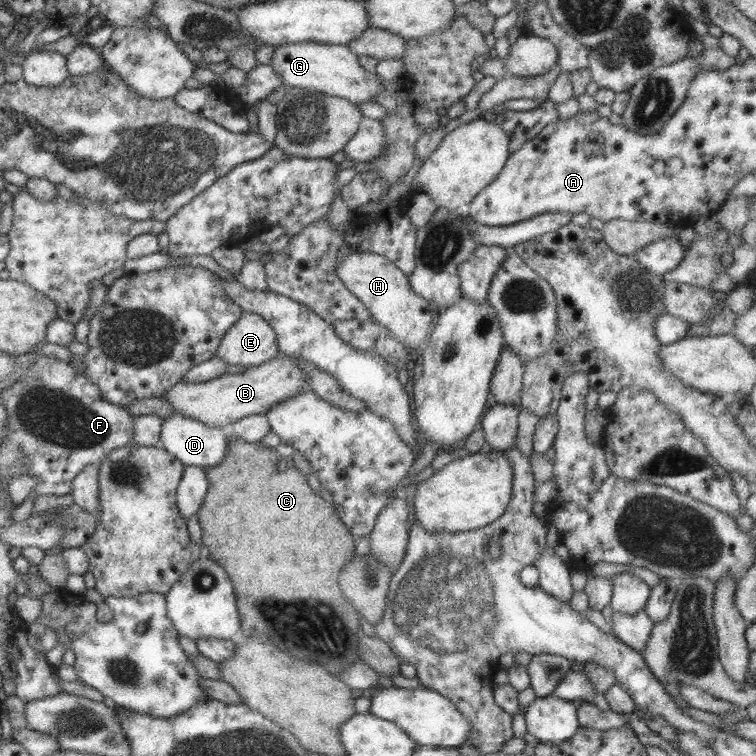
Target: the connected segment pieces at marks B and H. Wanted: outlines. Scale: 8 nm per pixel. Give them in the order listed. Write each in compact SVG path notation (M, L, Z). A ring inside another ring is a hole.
M279 354L259 366L247 367L241 373L223 374L203 382L176 382L159 397L168 402L175 413L196 420L207 427L222 428L250 414L263 415L269 407L276 405L276 402L305 388L307 388L306 376L294 364L293 357Z
M351 247L345 257L336 261L335 270L337 278L362 302L374 320L411 350L411 353L427 338L429 330L433 328L436 313L429 306L428 300L410 289L408 275L403 274L388 258Z

